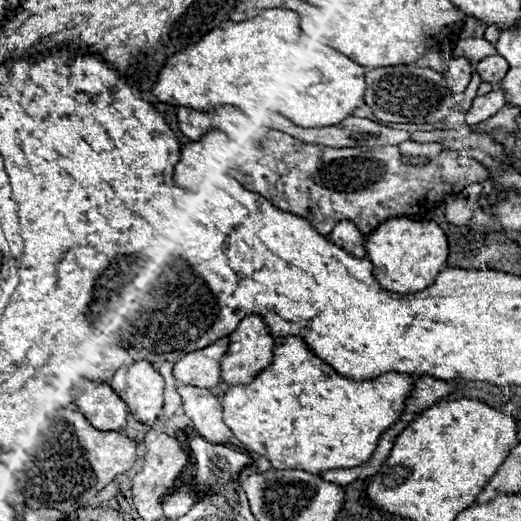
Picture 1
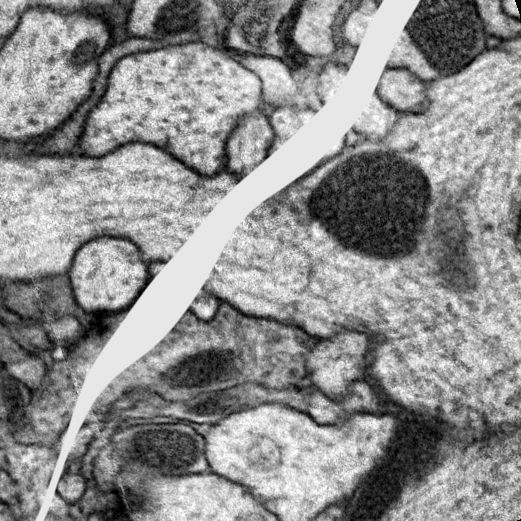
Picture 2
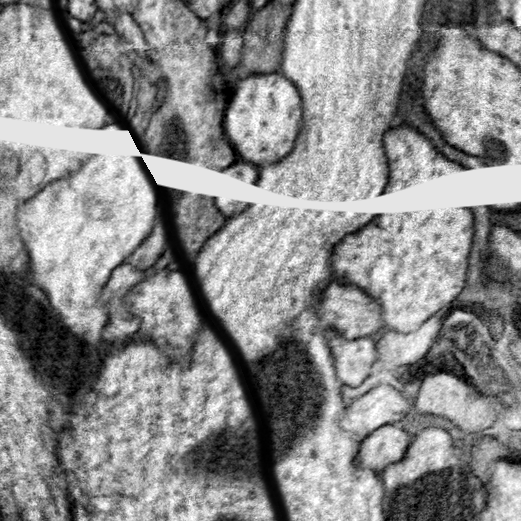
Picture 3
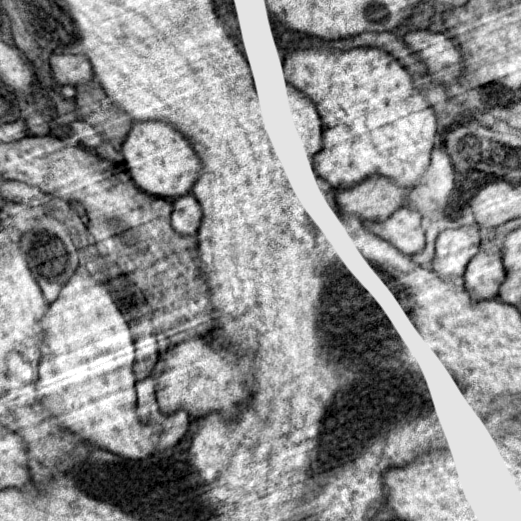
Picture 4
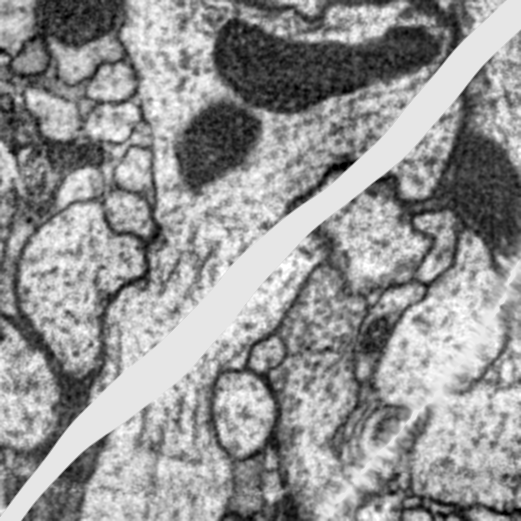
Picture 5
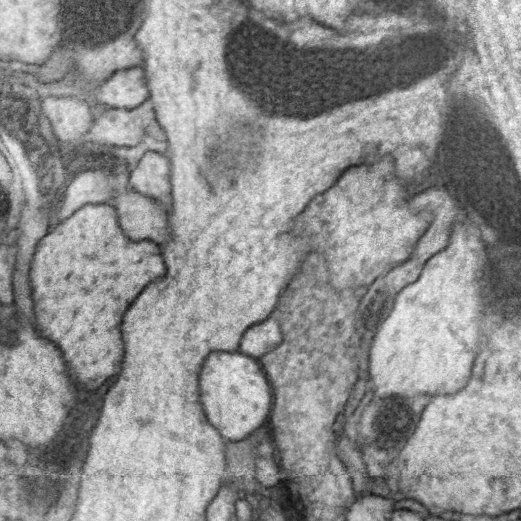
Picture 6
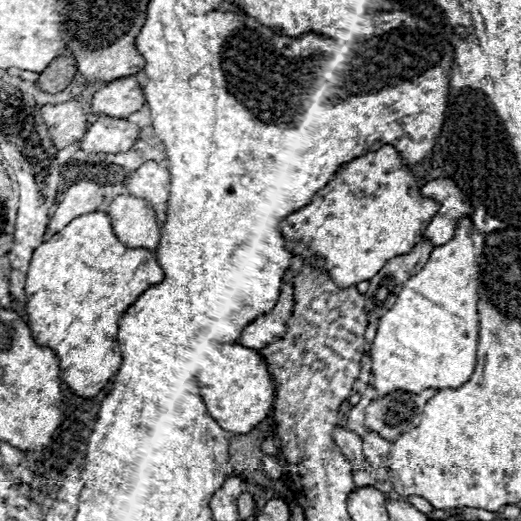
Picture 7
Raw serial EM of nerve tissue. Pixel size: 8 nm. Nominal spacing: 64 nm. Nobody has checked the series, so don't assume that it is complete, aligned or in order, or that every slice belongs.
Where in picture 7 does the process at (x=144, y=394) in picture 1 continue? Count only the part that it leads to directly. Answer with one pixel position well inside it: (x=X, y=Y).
(x=110, y=135)

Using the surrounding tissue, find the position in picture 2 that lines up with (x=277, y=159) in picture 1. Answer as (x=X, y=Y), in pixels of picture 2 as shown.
(x=277, y=364)

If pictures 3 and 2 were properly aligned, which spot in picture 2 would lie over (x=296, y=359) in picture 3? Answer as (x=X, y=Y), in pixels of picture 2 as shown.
(x=327, y=195)

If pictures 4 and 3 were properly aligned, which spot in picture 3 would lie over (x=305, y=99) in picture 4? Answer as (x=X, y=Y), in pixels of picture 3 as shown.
(x=383, y=172)

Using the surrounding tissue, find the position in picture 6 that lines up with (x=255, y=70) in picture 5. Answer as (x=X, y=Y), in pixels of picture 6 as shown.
(x=270, y=74)

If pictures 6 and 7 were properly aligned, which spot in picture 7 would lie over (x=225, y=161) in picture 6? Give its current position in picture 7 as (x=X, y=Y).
(x=222, y=168)

